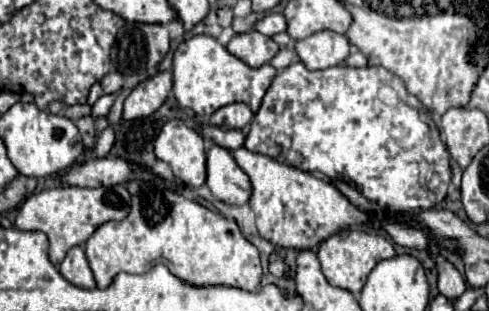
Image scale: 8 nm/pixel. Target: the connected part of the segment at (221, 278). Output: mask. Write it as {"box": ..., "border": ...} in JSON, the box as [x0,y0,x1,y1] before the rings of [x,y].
{"box":[85,184,263,292],"border":[[[161,184],[143,186],[141,194],[131,198],[131,212],[125,220],[105,222],[103,226],[99,226],[85,244],[85,256],[99,288],[107,288],[119,272],[143,274],[151,270],[155,264],[165,264],[169,272],[173,272],[173,276],[197,288],[231,286],[231,288],[241,288],[245,292],[257,292],[263,274],[259,262],[259,250],[249,240],[243,238],[235,222],[223,218],[217,210],[209,210],[197,202],[191,202]]]}

